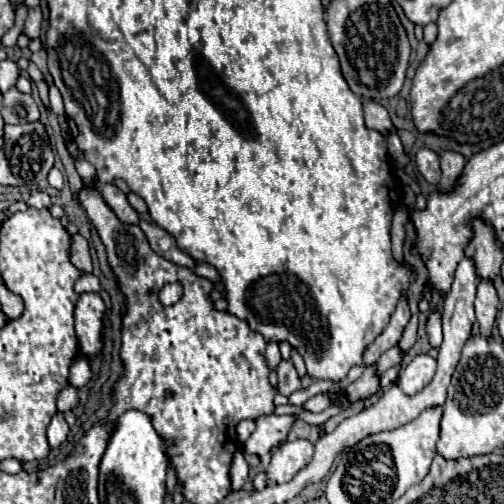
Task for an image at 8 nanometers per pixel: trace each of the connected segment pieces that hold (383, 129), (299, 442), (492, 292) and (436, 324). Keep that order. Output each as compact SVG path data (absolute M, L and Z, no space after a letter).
M364 101L364 121L368 129L376 129L384 135L392 131L392 121L390 121L388 111L376 101Z
M296 439L296 441L286 441L276 447L272 461L266 469L268 481L272 485L282 485L288 483L302 467L308 465L314 453L314 443L306 439Z
M480 279L474 307L476 307L476 319L480 323L480 335L488 337L498 311L498 295L490 279Z
M440 311L432 313L430 319L428 319L428 325L426 325L426 331L428 331L428 339L430 339L430 345L432 347L440 347L442 343L442 329L440 329Z

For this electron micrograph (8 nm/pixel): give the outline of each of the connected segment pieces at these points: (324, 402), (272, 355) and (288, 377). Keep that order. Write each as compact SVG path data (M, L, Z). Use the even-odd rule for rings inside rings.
M316 395L316 397L310 397L306 403L302 403L302 407L304 407L306 411L320 413L320 411L324 411L326 407L330 407L330 397L328 397L328 395Z
M268 343L268 347L266 347L266 365L268 365L270 369L276 369L280 361L282 361L282 359L280 359L278 345L276 345L276 343Z
M282 361L276 373L278 373L278 393L290 397L294 391L300 389L300 379L292 361Z

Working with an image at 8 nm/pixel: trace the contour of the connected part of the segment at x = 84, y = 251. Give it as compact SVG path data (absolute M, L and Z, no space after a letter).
M79 233L71 236L70 263L82 273L92 273L92 261L90 261L90 247L88 241Z

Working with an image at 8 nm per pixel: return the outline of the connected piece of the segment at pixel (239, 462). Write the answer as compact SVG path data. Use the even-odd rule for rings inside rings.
M236 451L234 453L234 463L232 463L232 469L230 469L232 487L242 487L246 475L248 475L248 463L244 461L244 455L240 451Z

